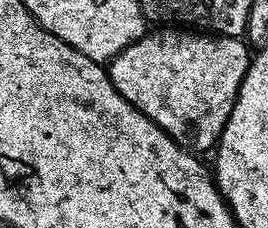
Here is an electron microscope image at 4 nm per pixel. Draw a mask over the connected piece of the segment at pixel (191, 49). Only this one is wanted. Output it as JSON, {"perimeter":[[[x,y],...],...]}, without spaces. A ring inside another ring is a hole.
{"perimeter":[[[155,27],[109,62],[113,87],[165,135],[196,155],[214,150],[251,64],[246,40],[216,37],[186,27]]]}

